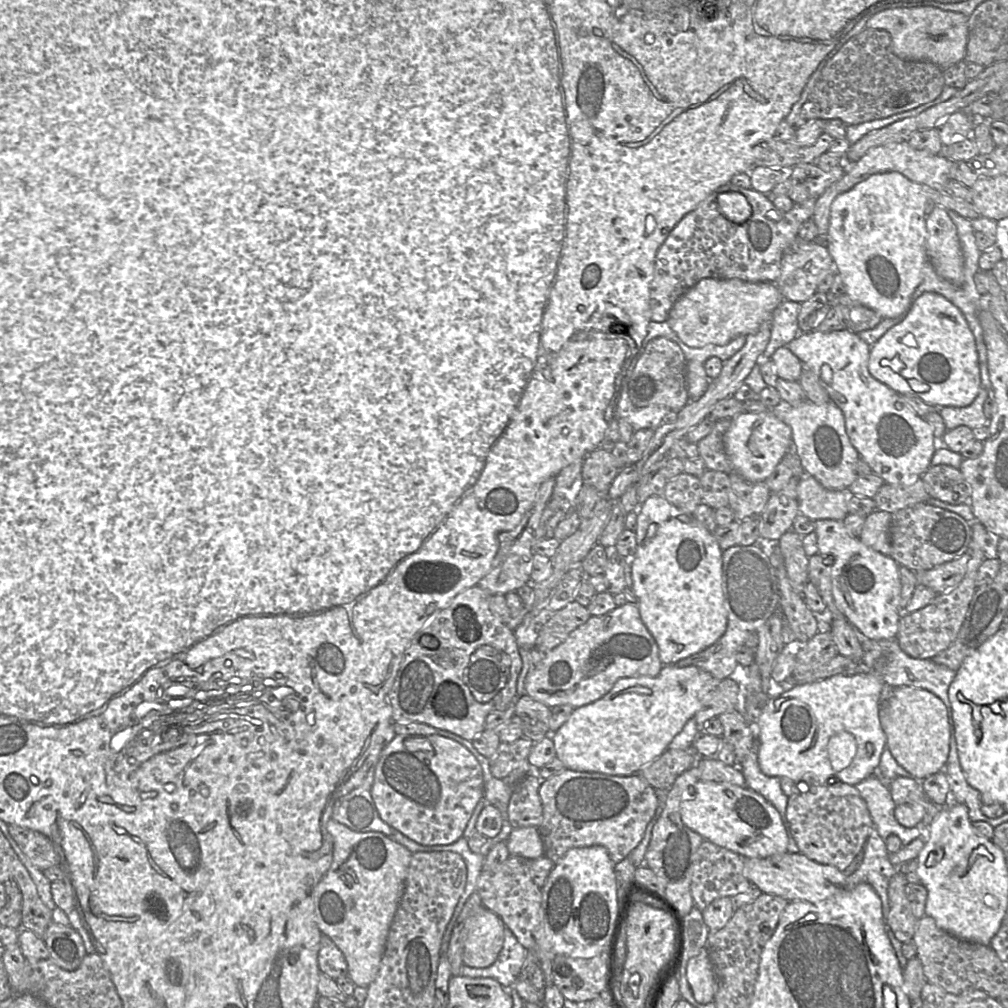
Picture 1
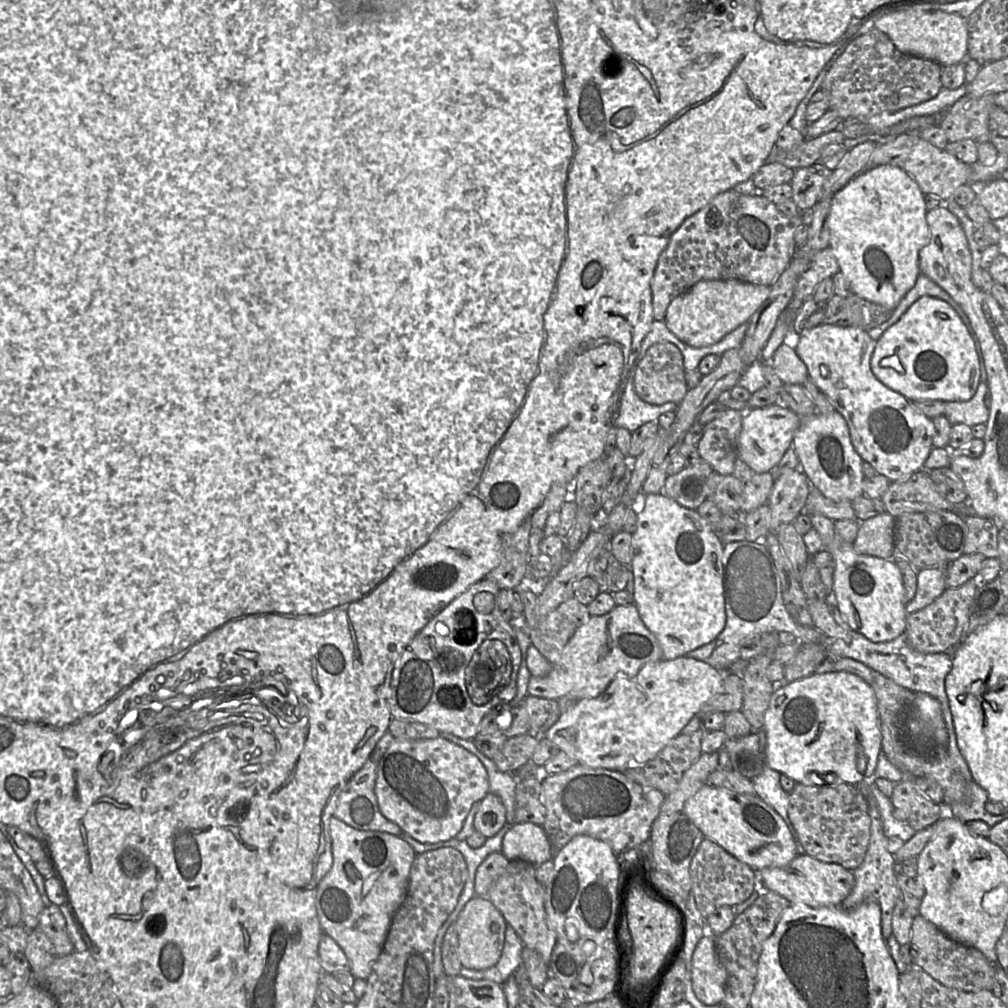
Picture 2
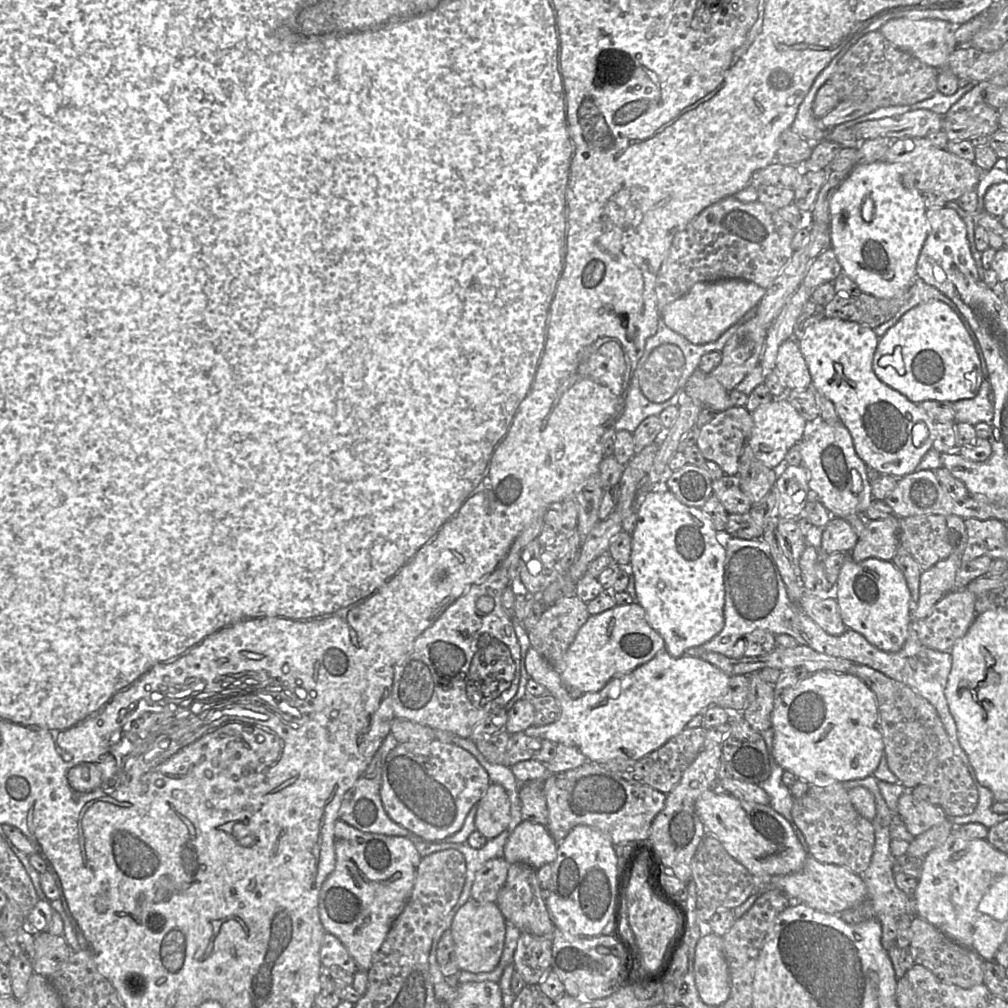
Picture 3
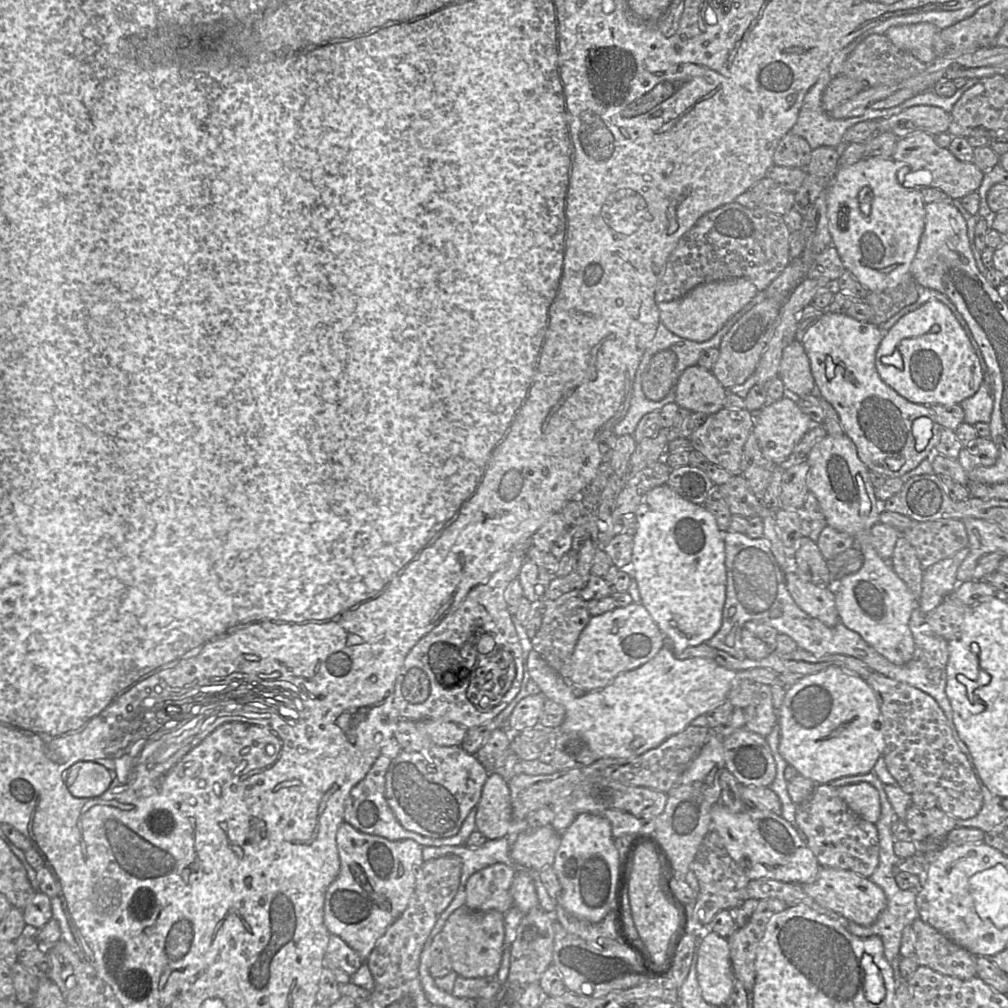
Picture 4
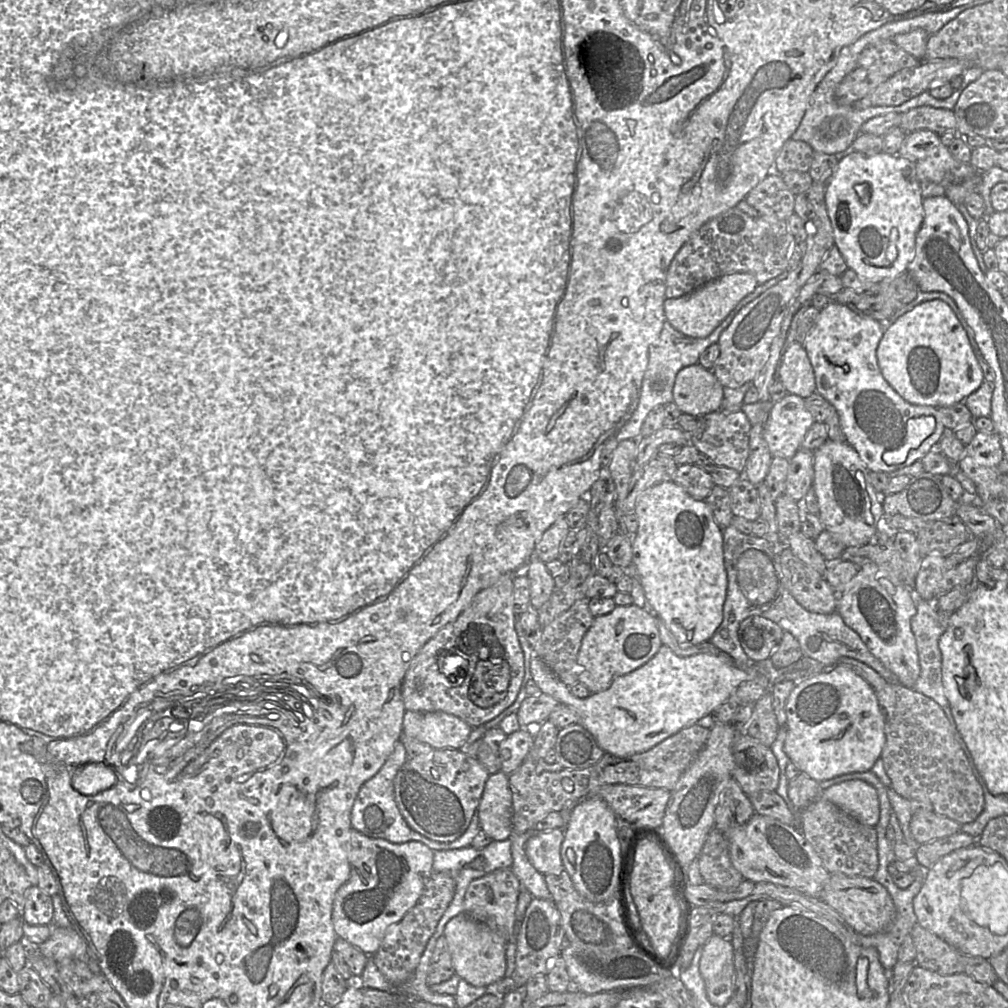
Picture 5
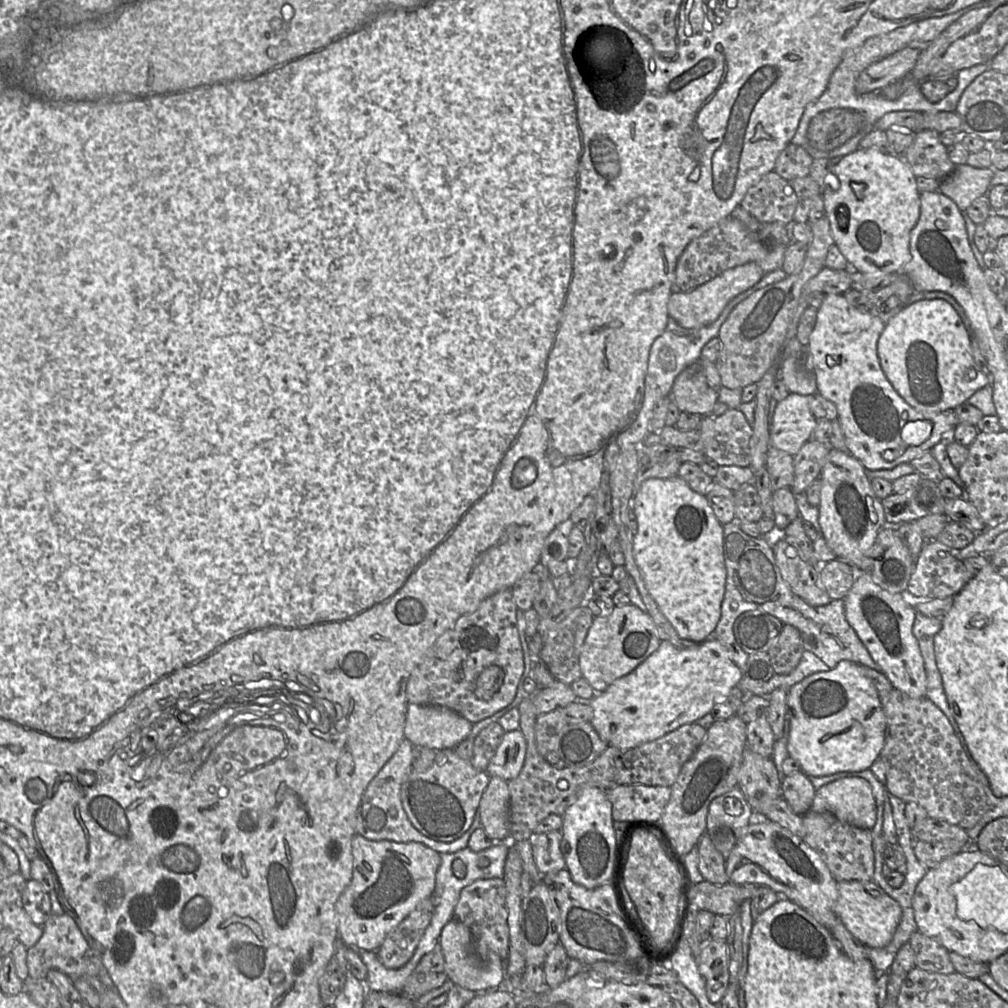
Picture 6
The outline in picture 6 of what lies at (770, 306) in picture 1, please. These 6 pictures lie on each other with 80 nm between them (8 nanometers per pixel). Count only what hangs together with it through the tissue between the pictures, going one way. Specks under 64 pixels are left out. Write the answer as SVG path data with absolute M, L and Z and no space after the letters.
M747 262L728 269L691 291L672 292L668 299L668 314L684 328L707 326L719 317L734 297L754 286L763 275L762 268L756 262Z

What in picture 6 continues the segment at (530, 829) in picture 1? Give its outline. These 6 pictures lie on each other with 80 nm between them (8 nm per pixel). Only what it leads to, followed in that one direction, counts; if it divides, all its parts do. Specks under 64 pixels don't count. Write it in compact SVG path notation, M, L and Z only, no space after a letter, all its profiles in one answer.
M561 830L541 834L532 833L530 836L533 858L541 875L566 868L566 862L560 849L562 837Z

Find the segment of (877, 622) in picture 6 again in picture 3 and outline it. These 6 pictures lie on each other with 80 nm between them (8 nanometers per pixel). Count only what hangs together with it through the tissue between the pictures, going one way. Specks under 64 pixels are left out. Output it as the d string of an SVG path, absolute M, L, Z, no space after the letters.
M850 552L840 570L836 586L839 612L848 629L862 634L870 644L885 652L897 652L903 647L912 621L911 594L903 573L891 561L868 558L856 563Z

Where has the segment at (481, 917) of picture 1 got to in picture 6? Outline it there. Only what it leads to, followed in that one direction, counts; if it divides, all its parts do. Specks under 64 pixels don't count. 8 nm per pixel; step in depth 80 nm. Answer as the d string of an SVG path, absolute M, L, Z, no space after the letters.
M457 919L450 920L443 928L438 942L442 948L448 980L474 992L497 989L505 978L505 961L495 952L478 957L473 950L473 938L469 928Z

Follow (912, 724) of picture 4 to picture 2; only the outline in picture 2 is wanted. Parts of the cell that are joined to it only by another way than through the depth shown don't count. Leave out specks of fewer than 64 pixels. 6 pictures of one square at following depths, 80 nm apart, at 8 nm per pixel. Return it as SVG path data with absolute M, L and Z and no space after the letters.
M827 658L819 666L816 673L833 671L846 671L857 675L873 688L882 733L882 752L903 773L903 779L918 777L934 779L943 789L942 806L944 809L946 806L967 798L967 782L949 757L948 749L938 749L932 740L913 741L907 733L907 721L912 717L914 692L896 684L893 680L852 658Z

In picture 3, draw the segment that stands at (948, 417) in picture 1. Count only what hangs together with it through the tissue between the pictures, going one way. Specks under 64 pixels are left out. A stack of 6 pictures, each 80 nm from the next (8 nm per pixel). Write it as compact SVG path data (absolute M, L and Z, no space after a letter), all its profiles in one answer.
M983 380L977 395L972 399L953 402L955 423L990 424L994 415L994 394L991 384Z

